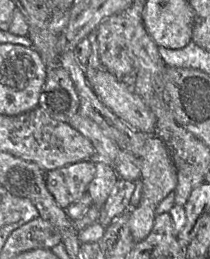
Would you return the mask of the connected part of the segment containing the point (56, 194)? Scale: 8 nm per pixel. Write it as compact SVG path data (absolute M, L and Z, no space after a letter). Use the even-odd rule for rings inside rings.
M85 160L45 172L46 187L57 204L66 209L87 193L96 173L95 162Z

